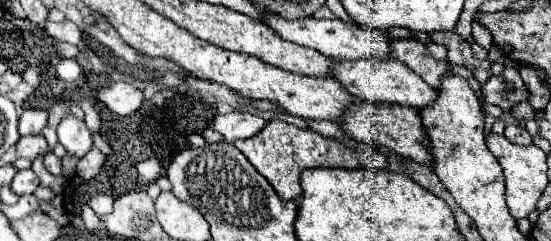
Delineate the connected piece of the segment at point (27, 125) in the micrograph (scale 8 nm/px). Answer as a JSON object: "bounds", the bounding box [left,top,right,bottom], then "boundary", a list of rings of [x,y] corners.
{"bounds":[18,108,48,136],"boundary":[[[36,108],[24,110],[22,116],[20,116],[20,122],[18,122],[20,136],[40,134],[44,130],[44,126],[46,126],[46,120],[48,120],[48,112],[46,110],[36,110]]]}

